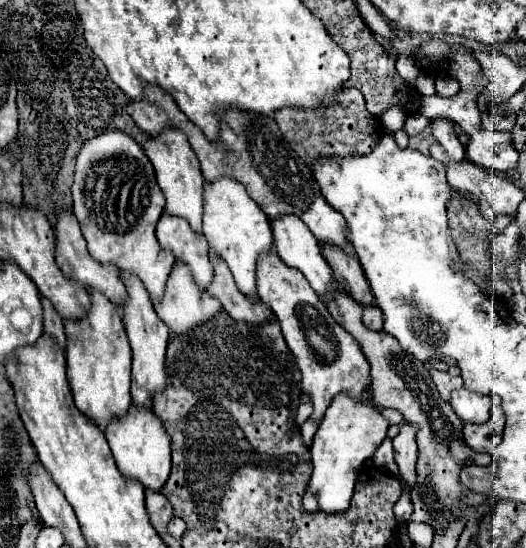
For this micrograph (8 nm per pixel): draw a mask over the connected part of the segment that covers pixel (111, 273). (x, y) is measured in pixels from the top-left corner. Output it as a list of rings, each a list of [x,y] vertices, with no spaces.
[[[66,211],[66,215],[58,215],[58,223],[54,225],[54,235],[56,235],[56,263],[62,269],[62,273],[66,277],[80,281],[86,289],[102,291],[112,303],[122,305],[122,301],[126,299],[126,287],[118,279],[118,267],[114,267],[112,263],[104,265],[92,259],[92,255],[86,249],[86,239],[78,227],[78,219],[74,217],[72,211]]]

